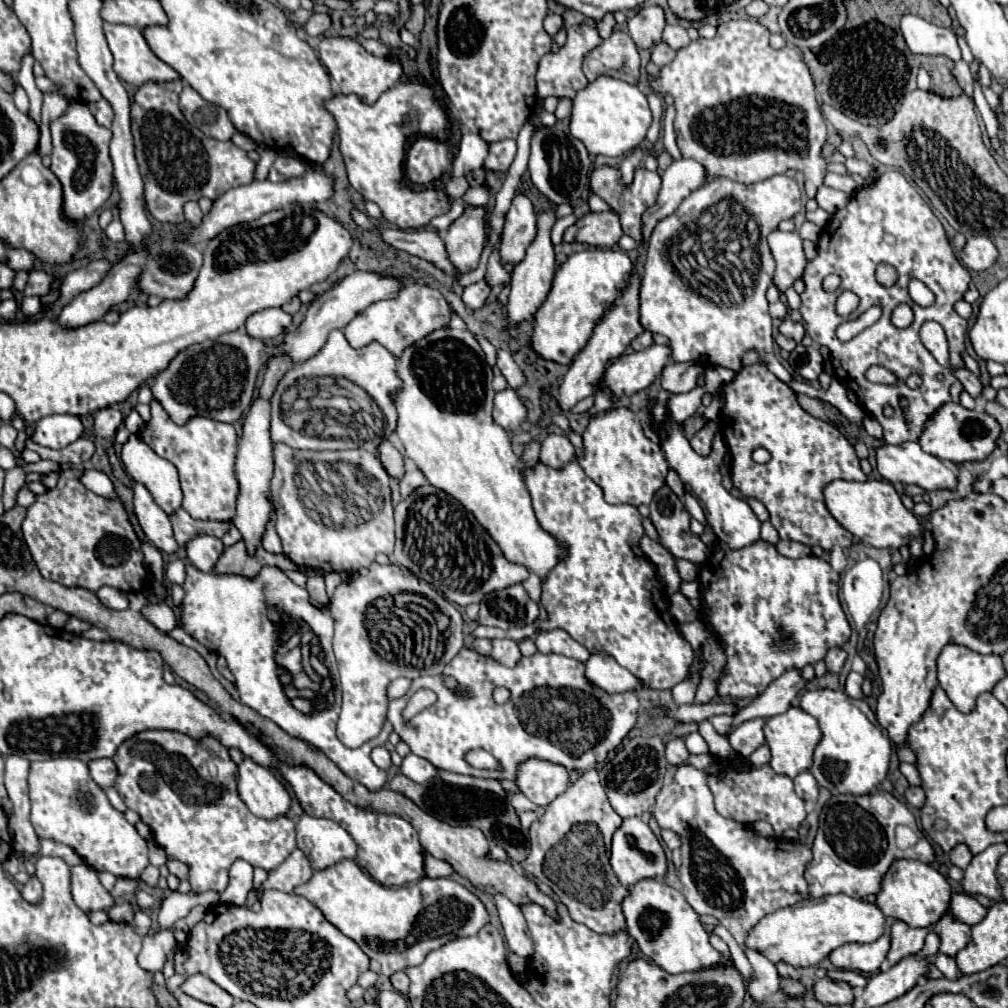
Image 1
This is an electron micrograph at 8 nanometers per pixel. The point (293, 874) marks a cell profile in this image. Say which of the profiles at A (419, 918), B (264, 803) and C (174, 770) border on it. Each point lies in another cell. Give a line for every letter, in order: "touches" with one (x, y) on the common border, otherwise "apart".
A: touches (305, 882)
B: apart
C: touches (282, 861)

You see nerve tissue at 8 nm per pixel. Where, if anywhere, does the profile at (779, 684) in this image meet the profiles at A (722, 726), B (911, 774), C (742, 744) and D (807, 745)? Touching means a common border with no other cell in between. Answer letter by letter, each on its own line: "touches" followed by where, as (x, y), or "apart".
A: touches (731, 722)
B: apart
C: touches (746, 721)
D: touches (781, 713)

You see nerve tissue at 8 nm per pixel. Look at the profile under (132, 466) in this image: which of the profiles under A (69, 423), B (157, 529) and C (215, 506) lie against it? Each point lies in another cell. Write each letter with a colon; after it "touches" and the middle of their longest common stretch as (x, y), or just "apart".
A: apart
B: touches (153, 497)
C: touches (169, 461)

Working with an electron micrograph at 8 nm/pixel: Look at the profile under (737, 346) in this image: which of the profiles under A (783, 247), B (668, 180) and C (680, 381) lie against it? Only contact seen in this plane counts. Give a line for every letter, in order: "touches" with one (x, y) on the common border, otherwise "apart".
A: touches (771, 254)
B: touches (665, 217)
C: touches (687, 361)

